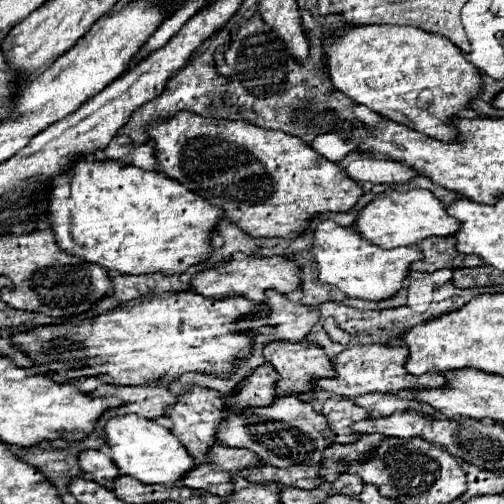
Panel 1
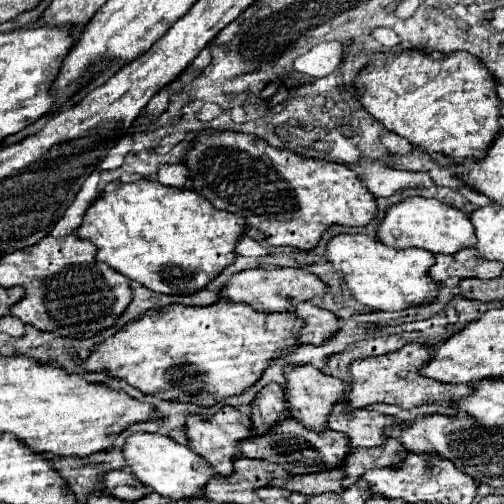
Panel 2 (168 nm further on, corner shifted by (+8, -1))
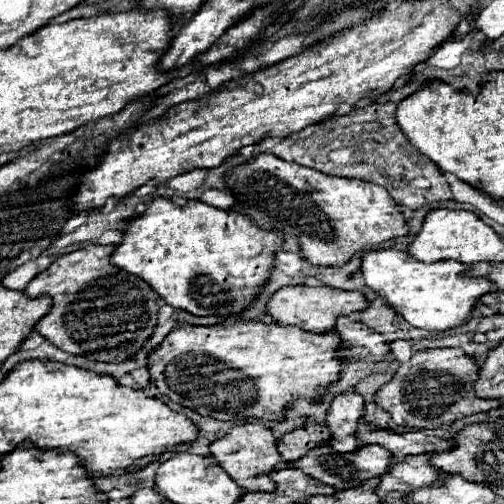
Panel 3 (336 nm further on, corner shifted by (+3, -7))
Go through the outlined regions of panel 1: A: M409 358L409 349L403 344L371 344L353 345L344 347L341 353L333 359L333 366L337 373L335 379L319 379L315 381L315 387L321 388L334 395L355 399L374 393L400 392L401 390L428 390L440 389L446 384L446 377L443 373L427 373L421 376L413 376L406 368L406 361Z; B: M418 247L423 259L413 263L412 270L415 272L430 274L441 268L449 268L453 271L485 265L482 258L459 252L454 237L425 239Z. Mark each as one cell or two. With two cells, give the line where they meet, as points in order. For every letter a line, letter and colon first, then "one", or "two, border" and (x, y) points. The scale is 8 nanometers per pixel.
A: one
B: one

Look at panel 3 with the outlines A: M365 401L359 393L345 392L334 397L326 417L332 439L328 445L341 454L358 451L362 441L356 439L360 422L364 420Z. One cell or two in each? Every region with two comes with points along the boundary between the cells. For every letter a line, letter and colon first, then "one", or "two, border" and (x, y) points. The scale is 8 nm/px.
A: one

